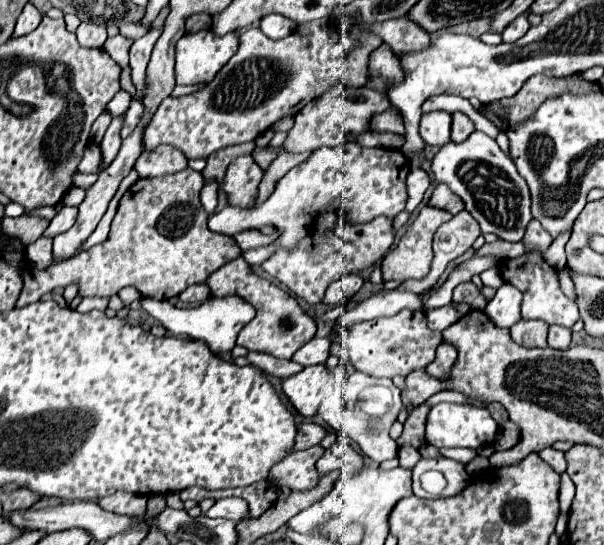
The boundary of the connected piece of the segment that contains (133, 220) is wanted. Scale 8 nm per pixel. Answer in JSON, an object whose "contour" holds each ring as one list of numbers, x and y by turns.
{"contour":[[192,168,164,178,138,180,122,196,108,238,48,270,32,268,16,306,24,308,30,302,38,302,42,294,74,282,82,298,112,296,124,286,134,286,142,296,156,300,170,300,188,286,206,282,212,272,238,258,240,250,232,236,216,234,208,228,208,216,200,204,202,186,202,174]]}

